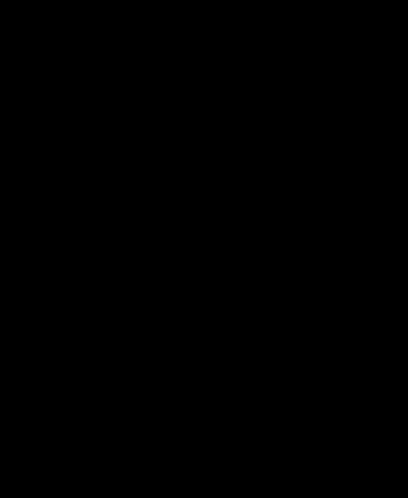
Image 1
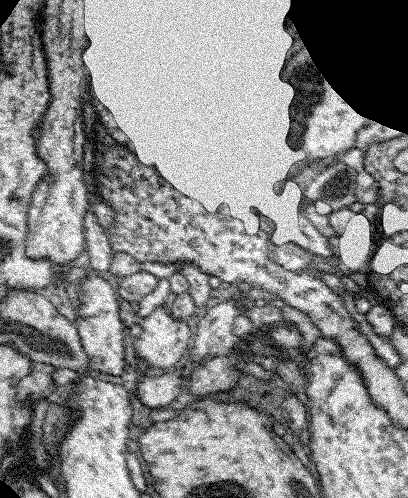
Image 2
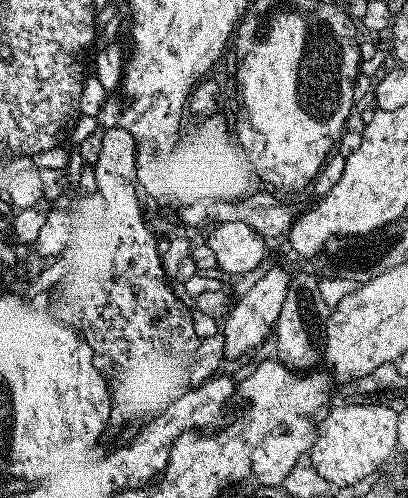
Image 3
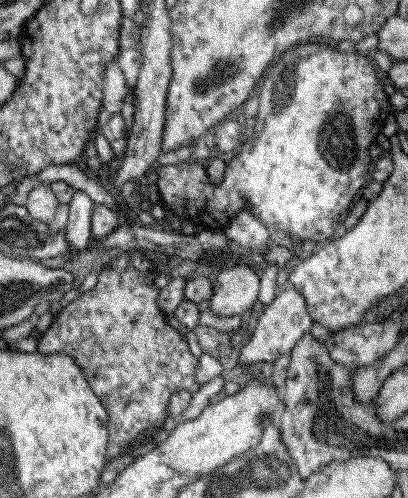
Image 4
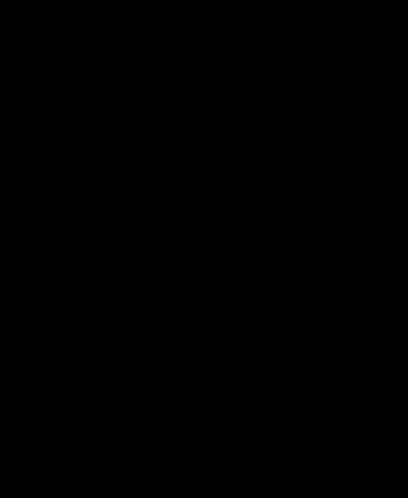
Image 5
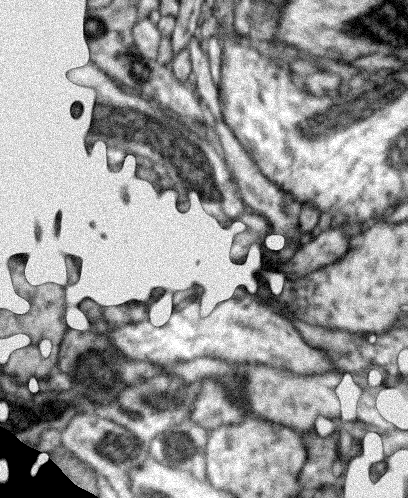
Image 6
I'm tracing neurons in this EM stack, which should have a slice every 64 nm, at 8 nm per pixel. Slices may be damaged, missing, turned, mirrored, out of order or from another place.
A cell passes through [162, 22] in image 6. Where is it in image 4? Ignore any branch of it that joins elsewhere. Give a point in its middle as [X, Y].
[65, 193]

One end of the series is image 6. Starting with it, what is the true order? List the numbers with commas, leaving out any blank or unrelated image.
6, 4, 2, 3

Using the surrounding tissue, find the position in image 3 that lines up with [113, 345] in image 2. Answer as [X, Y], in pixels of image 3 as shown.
[267, 279]

